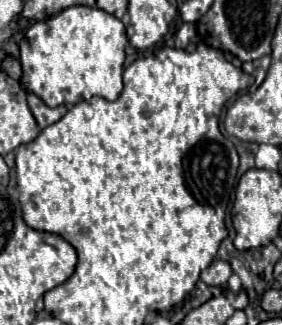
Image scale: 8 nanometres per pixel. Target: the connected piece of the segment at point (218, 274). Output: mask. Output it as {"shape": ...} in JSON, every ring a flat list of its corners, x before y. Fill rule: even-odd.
{"shape":[[214,260,214,262,202,272,200,278,202,278,208,286,224,286,230,276,232,276,230,264,224,262,224,260]]}

